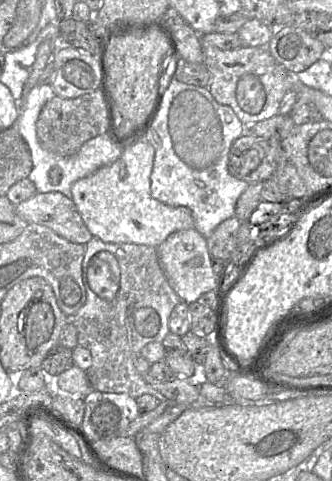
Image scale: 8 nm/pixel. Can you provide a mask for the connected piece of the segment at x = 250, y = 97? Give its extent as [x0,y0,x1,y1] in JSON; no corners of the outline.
[203,45,296,127]

